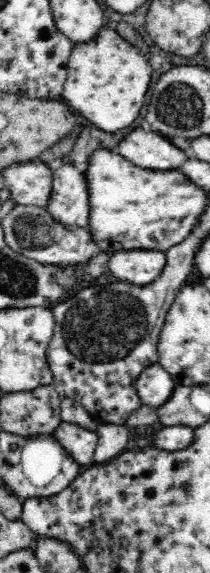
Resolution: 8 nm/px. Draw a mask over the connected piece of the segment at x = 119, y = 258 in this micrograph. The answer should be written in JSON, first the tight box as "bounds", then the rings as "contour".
{"bounds":[107,250,166,286],"contour":[[[123,250],[109,257],[107,269],[122,282],[144,286],[162,275],[166,261],[162,251]]]}

